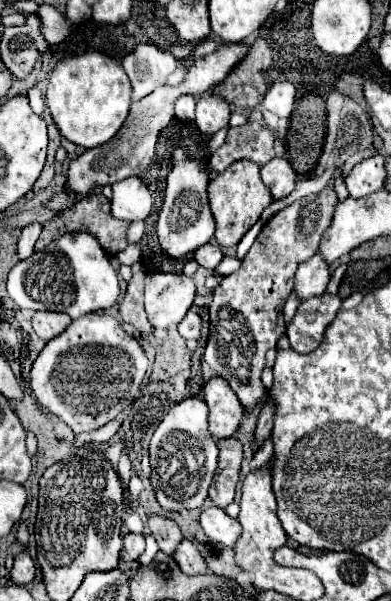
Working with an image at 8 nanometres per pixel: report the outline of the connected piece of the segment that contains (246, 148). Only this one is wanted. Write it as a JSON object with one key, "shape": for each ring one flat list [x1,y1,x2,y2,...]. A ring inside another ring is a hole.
{"shape":[[248,122,238,128,228,128,226,142,210,158,210,168,214,172,224,172,232,162,244,158,256,162,258,166,264,166,276,156,274,140,276,134,268,126,258,122]]}

